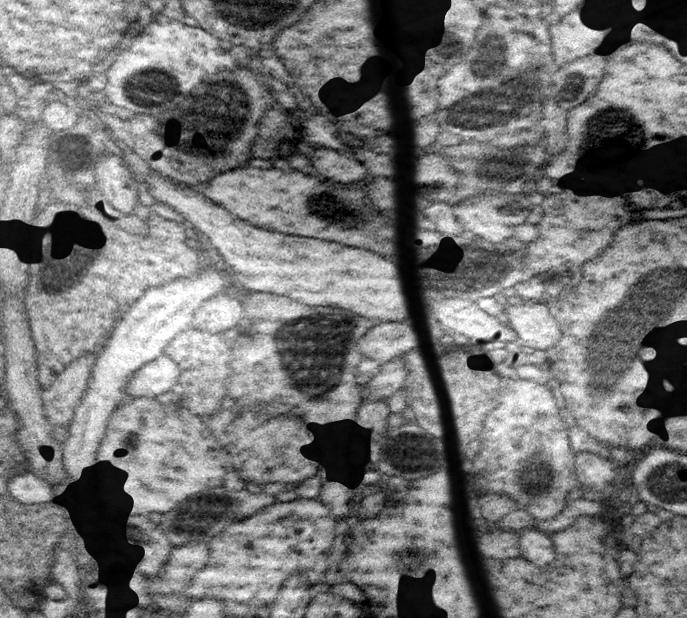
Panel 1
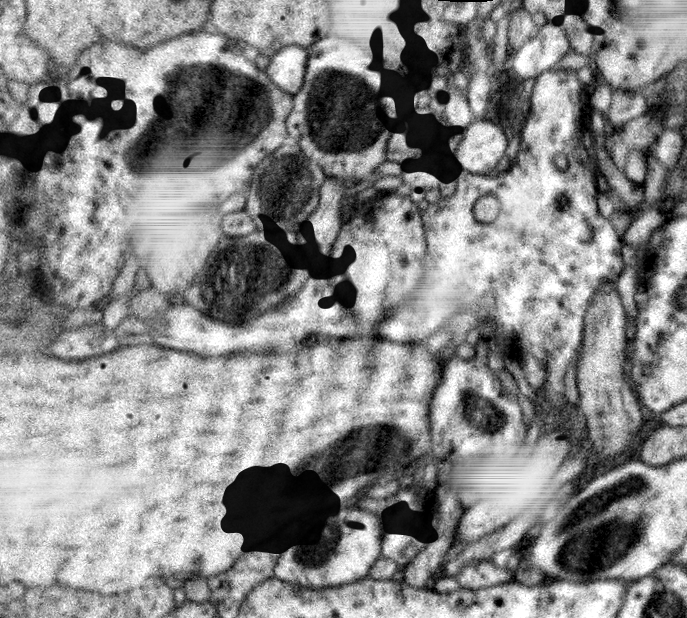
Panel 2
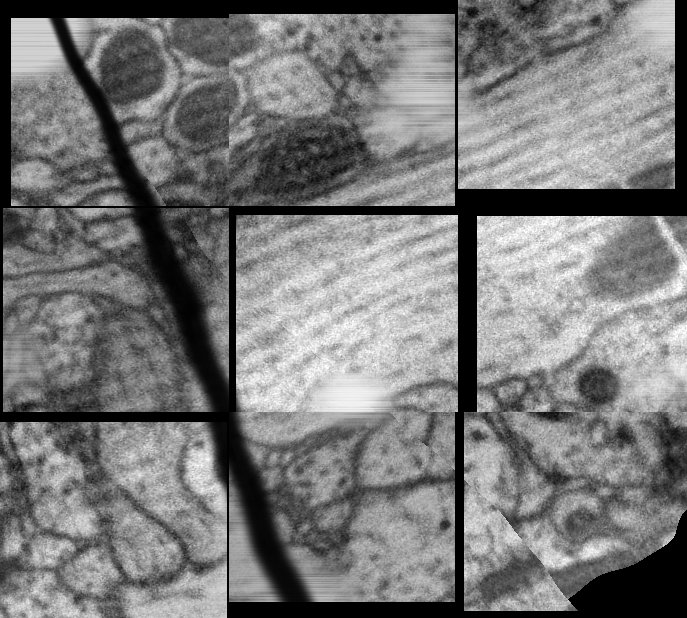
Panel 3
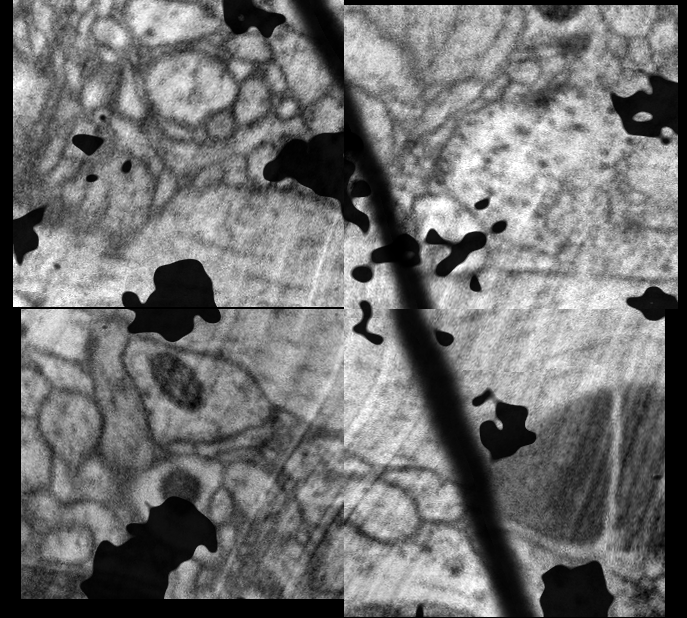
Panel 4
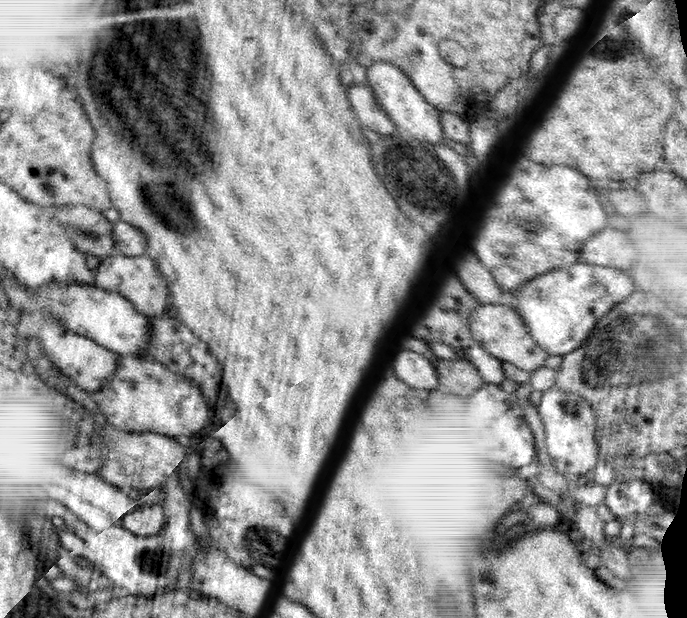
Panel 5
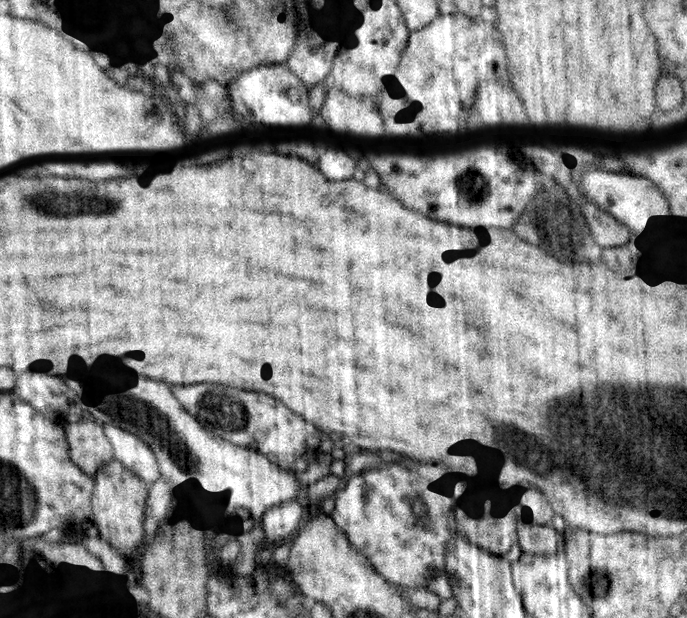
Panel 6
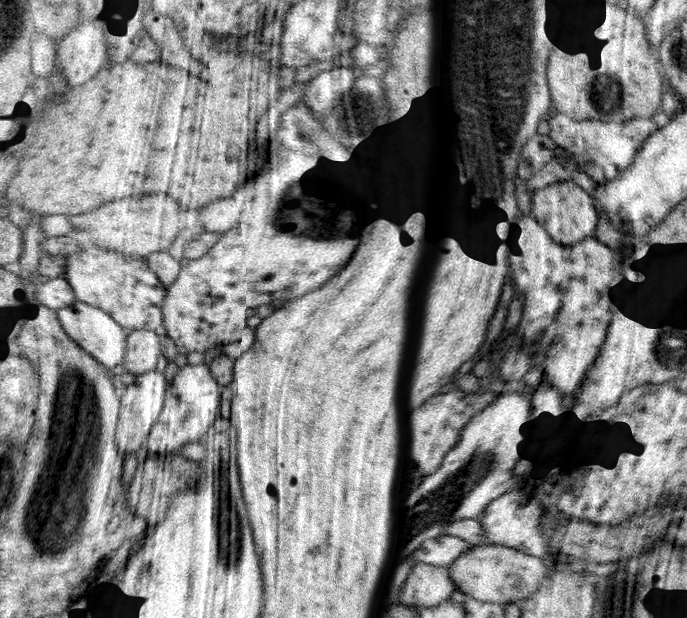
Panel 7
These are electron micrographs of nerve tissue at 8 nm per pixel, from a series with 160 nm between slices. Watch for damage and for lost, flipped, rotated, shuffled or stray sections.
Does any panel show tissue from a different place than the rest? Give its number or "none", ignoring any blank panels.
1

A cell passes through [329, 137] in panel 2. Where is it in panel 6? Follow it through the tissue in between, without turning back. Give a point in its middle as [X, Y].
[367, 58]

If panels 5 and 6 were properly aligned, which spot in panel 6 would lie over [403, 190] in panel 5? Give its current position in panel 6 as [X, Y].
[542, 232]

